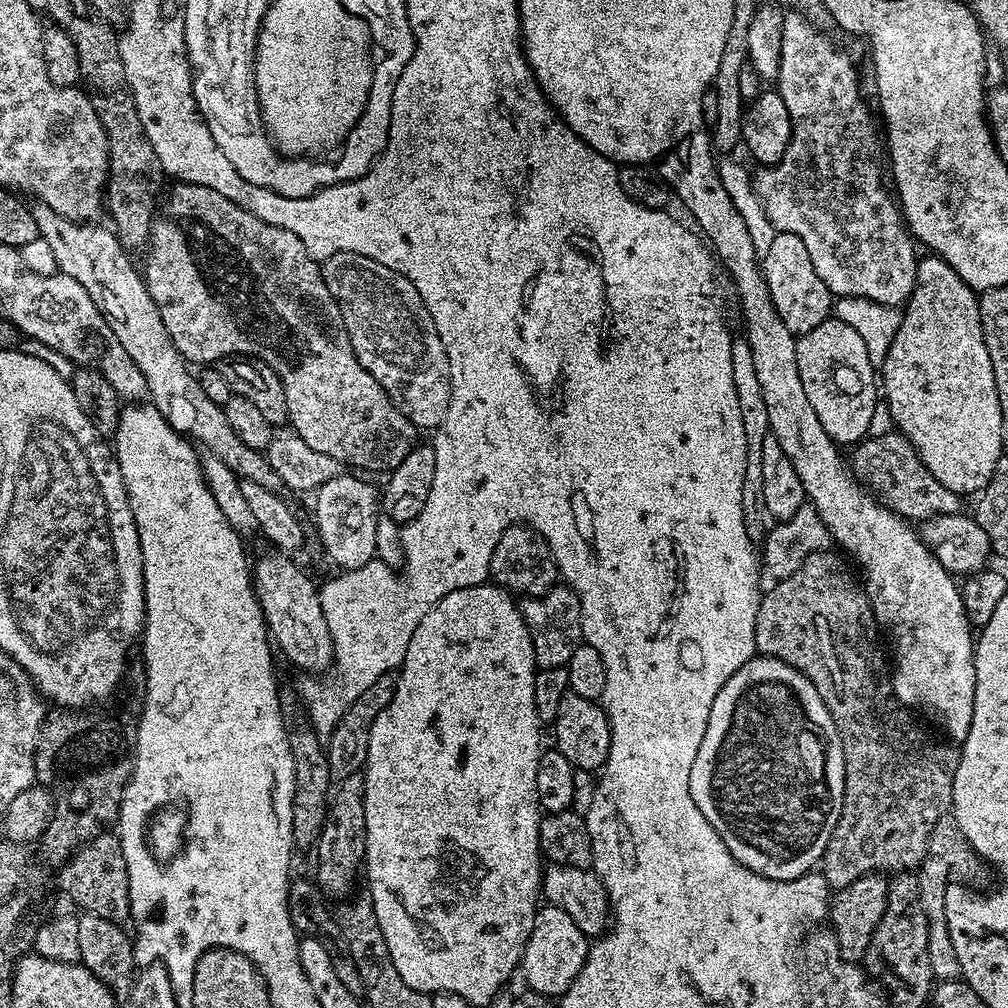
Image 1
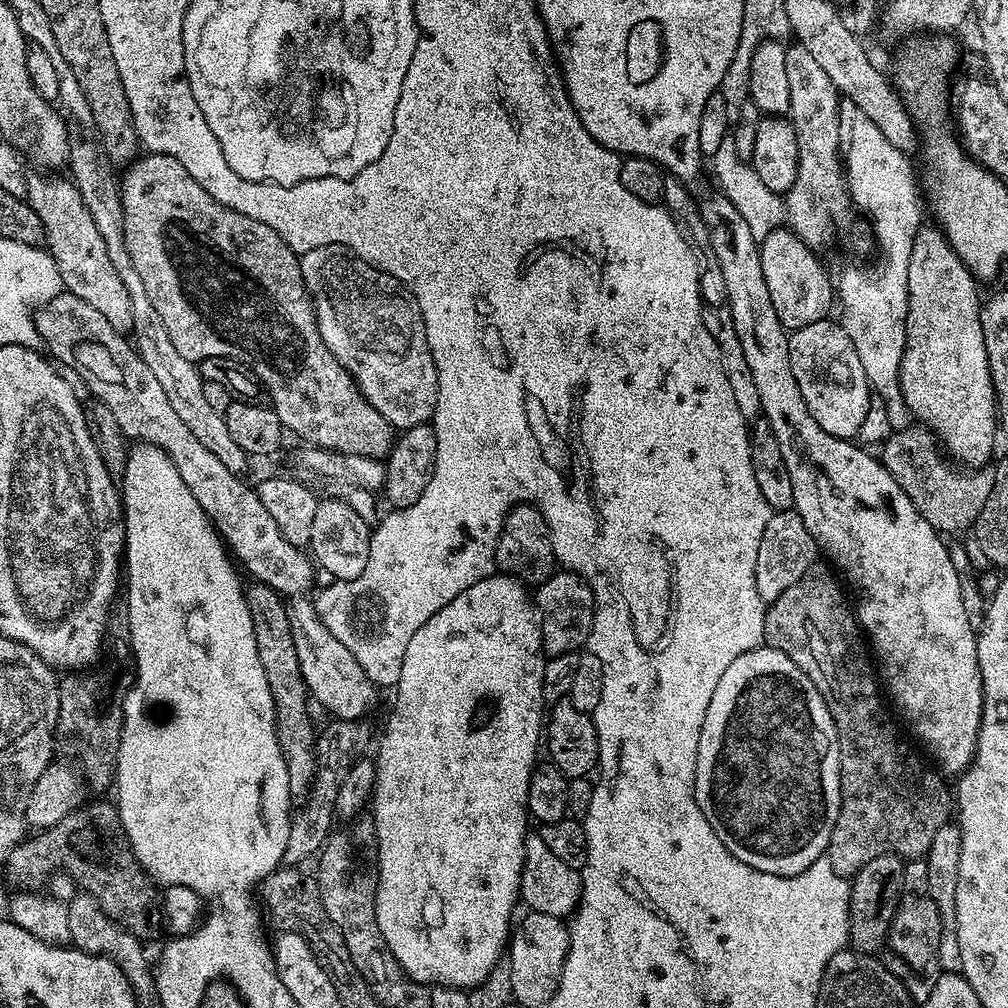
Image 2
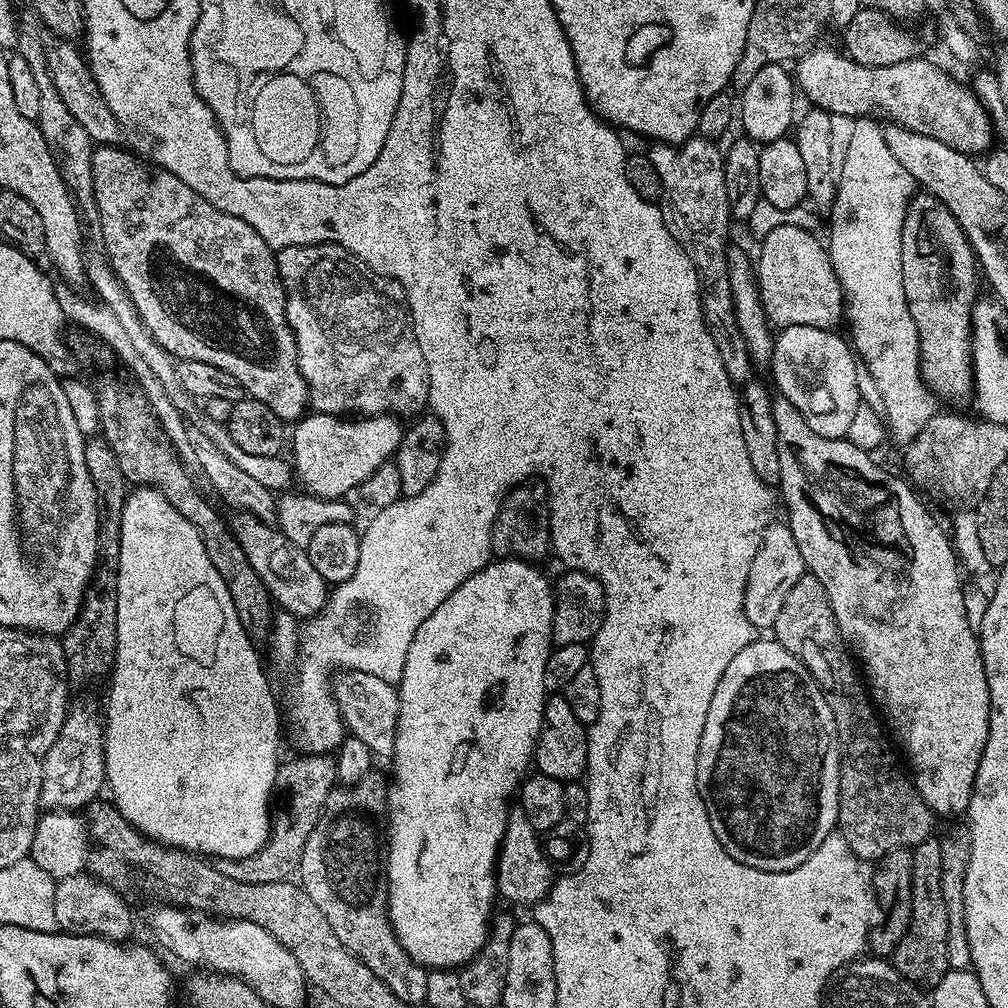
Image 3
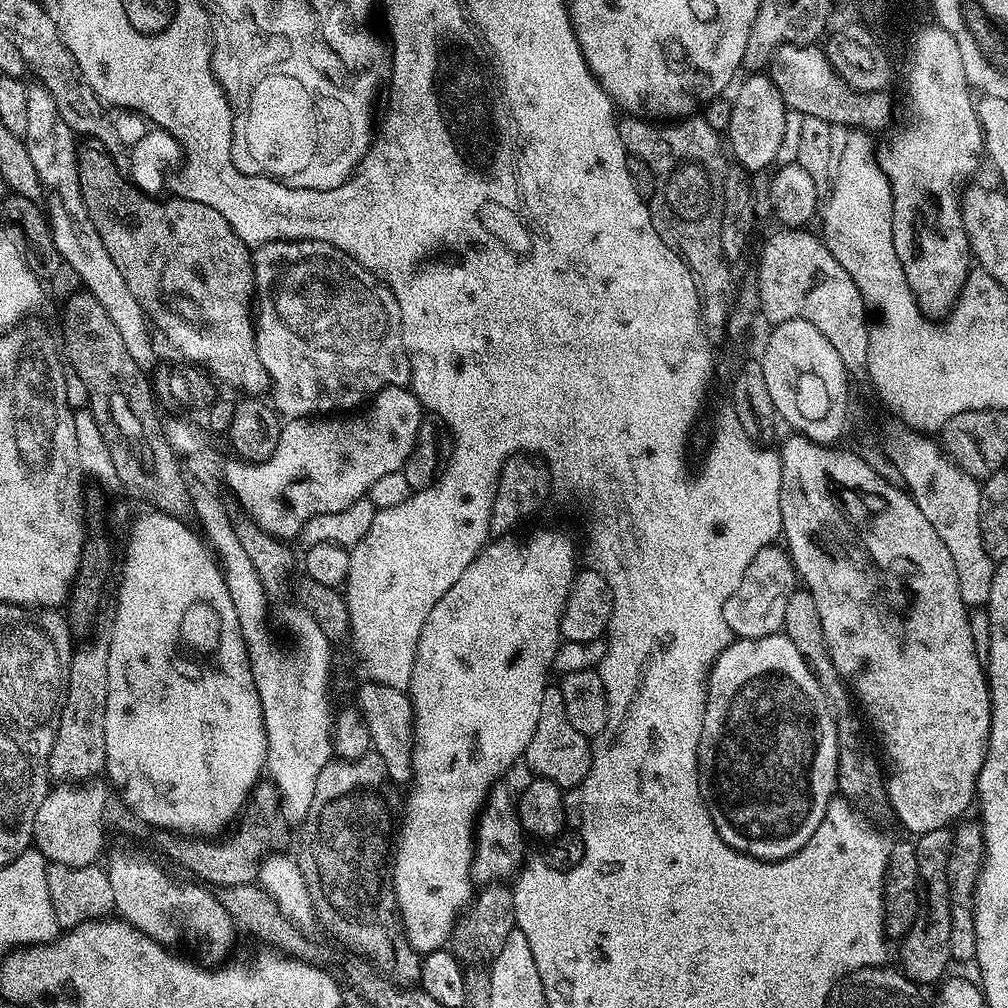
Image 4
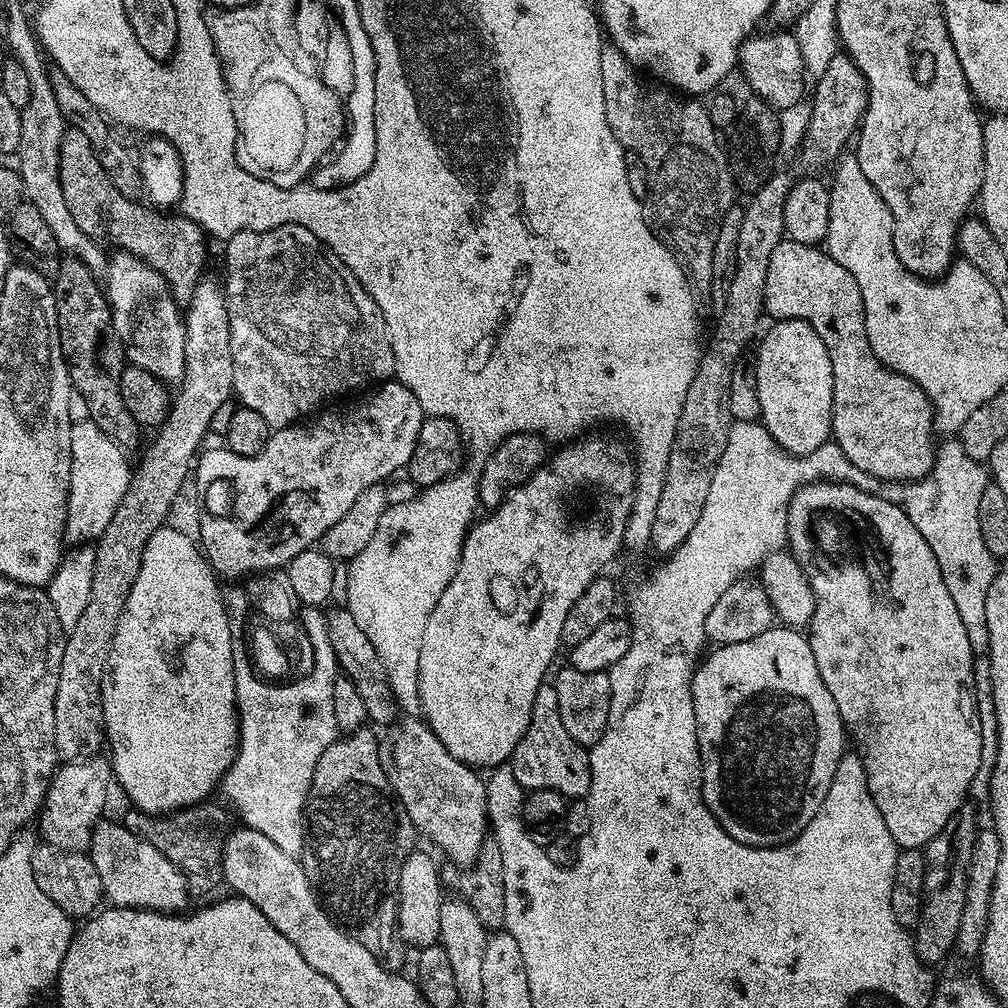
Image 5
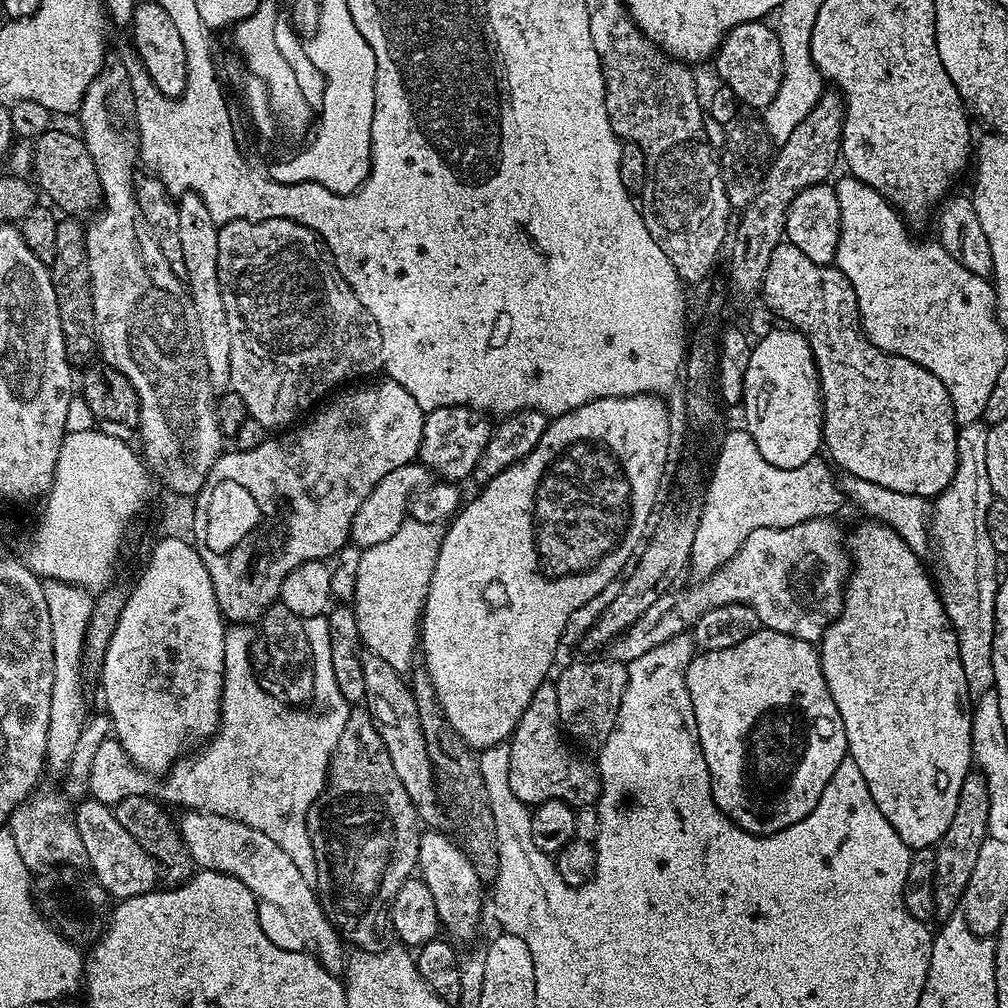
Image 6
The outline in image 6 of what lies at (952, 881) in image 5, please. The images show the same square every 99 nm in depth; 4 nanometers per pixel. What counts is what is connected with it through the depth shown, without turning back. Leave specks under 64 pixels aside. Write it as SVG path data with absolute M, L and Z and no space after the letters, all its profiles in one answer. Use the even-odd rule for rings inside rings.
M979 770L969 772L962 790L958 790L958 806L954 809L954 818L946 826L946 834L934 845L934 902L936 916L947 918L961 907L964 899L964 887L970 882L974 870L974 861L978 859L978 849L988 836L990 822L990 790L986 778Z

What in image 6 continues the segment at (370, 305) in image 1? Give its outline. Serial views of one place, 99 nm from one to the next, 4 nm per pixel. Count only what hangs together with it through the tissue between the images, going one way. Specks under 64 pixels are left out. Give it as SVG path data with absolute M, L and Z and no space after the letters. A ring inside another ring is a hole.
M270 218L269 220L232 220L228 224L219 225L219 229L218 278L222 286L222 302L226 306L226 322L230 326L230 378L232 379L230 388L242 398L251 419L262 422L262 426L269 430L287 429L301 419L299 416L315 400L323 401L329 395L327 392L331 388L336 388L339 384L347 385L349 382L360 382L365 378L375 377L383 369L382 334L376 331L376 325L373 324L372 316L366 310L366 306L362 306L362 302L358 302L358 298L349 292L348 283L344 281L338 266L332 261L328 248L309 228L286 218Z

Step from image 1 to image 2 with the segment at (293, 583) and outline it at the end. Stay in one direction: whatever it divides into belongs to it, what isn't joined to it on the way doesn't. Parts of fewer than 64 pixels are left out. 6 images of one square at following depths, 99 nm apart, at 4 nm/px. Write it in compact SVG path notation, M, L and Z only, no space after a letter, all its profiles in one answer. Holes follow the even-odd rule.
M292 598L287 601L290 634L294 634L294 650L298 650L298 666L302 666L302 678L309 695L337 720L363 720L376 704L377 685L372 683L358 666L358 658L326 630L316 612L316 605L308 598Z

